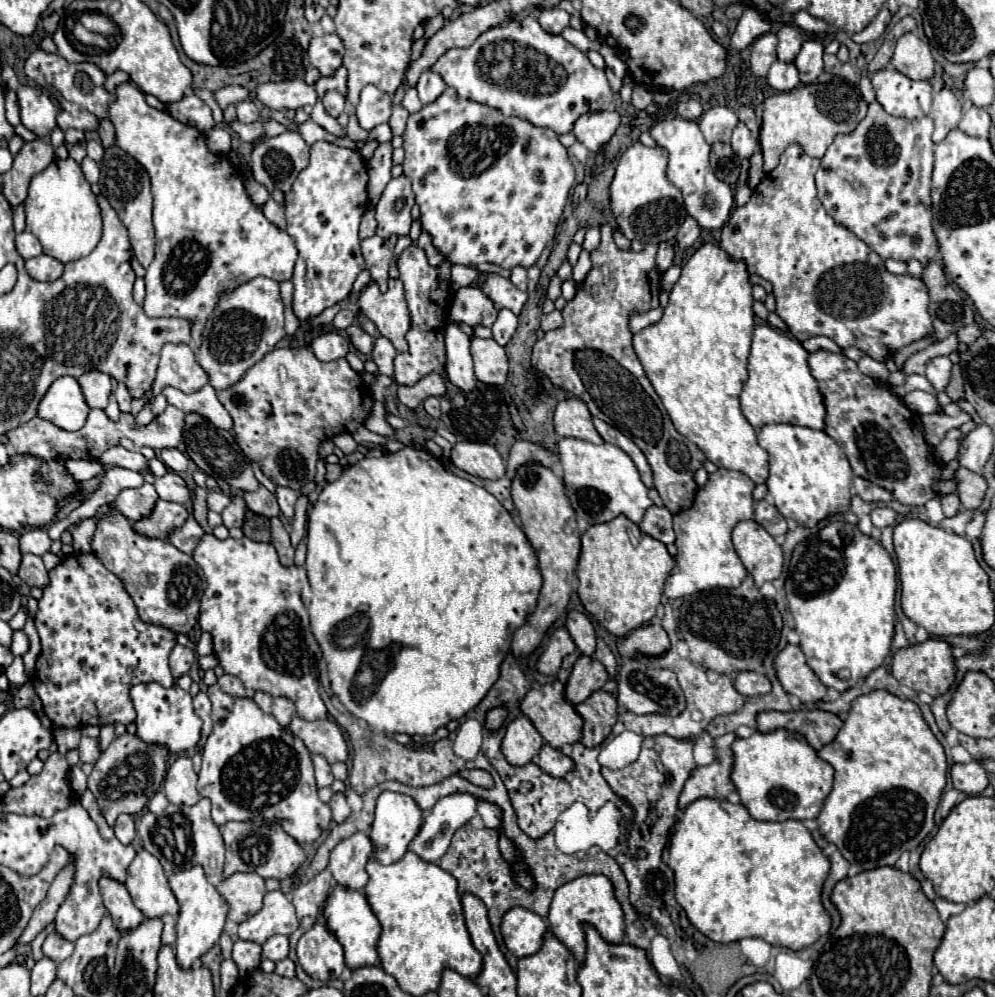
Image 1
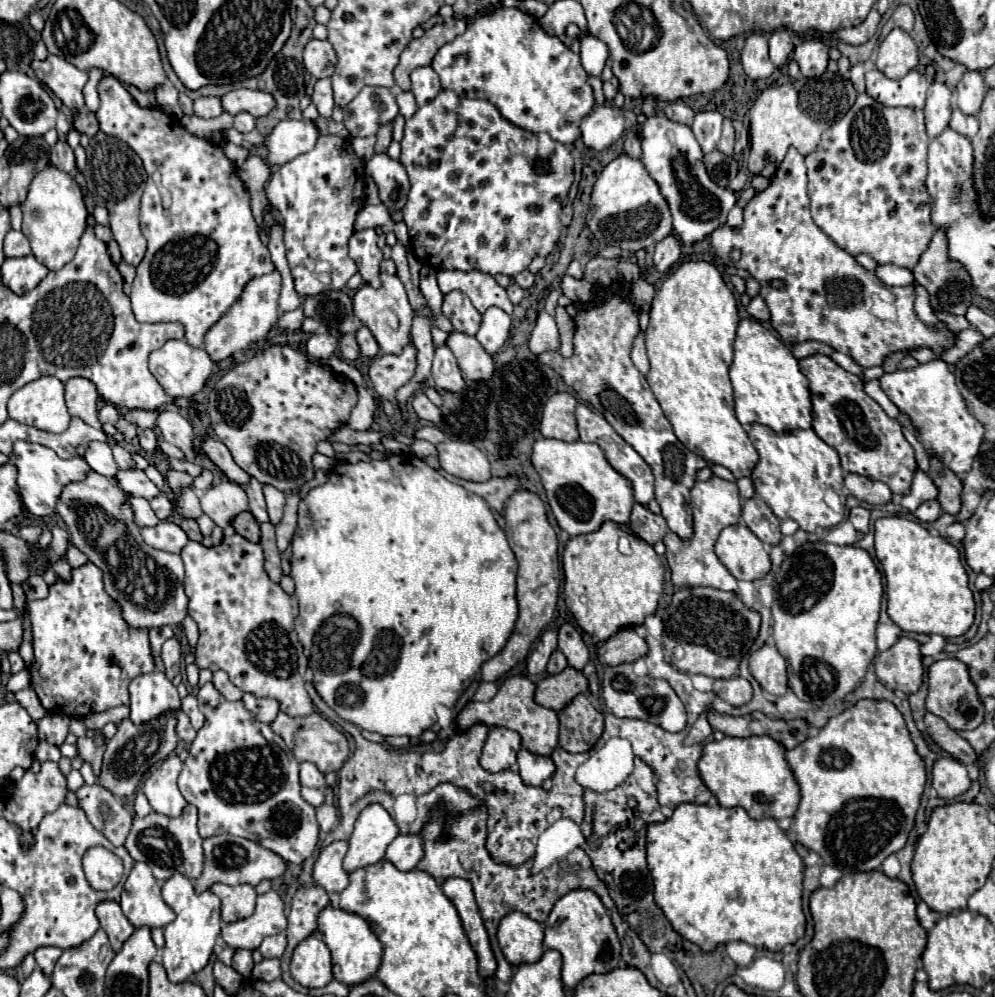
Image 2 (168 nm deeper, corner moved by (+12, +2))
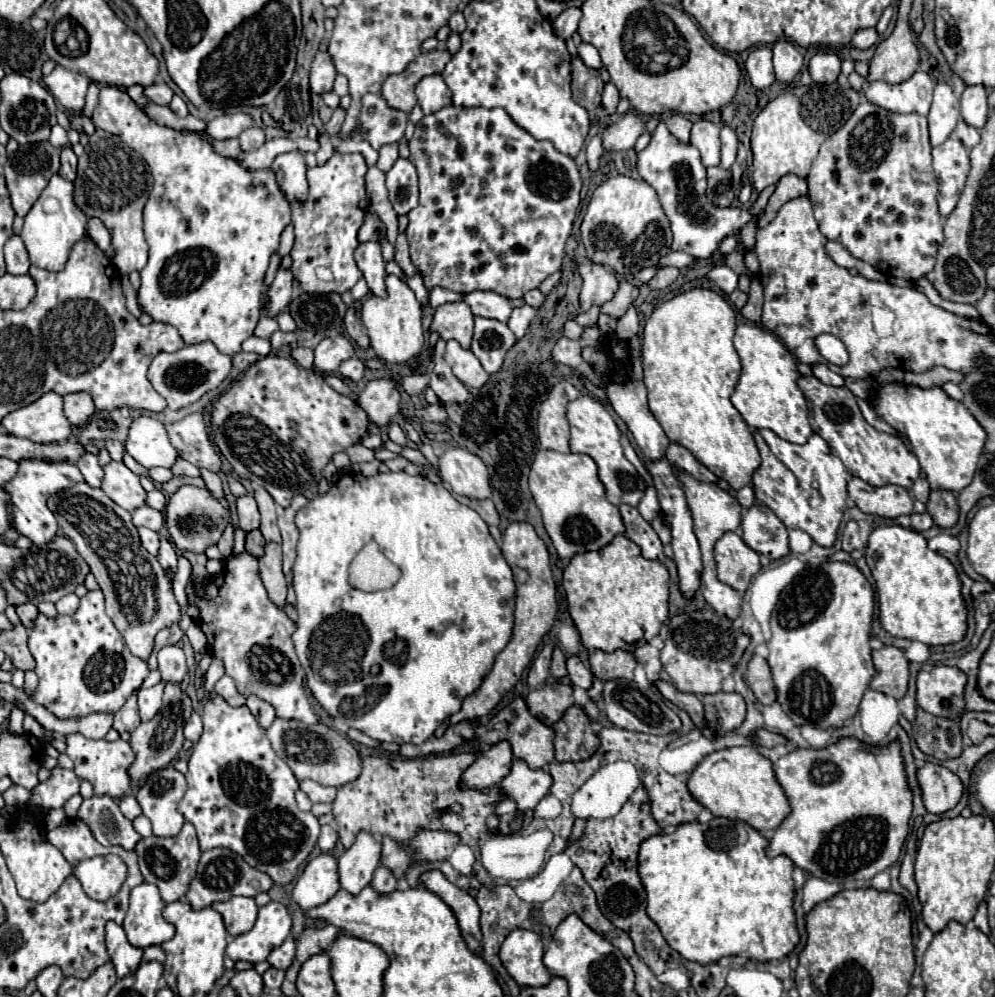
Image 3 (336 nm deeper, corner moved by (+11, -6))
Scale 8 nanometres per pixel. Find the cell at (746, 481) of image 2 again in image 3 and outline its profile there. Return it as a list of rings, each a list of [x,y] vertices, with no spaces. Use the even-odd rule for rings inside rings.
[[[745,485],[745,487],[741,487],[741,489],[737,491],[737,501],[739,501],[741,507],[745,507],[745,509],[749,509],[749,507],[755,503],[755,495],[753,495],[751,485]]]

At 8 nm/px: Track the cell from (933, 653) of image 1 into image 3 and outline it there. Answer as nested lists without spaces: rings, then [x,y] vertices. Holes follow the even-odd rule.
[[[885,645],[873,651],[873,663],[875,663],[875,675],[869,687],[873,691],[901,699],[907,693],[909,683],[909,661],[905,653],[897,647]]]

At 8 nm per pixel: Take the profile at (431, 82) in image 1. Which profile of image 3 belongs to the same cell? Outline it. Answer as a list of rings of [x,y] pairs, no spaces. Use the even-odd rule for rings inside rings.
[[[429,75],[429,77],[421,79],[421,83],[417,83],[417,87],[415,87],[415,95],[417,95],[419,105],[425,115],[435,113],[435,111],[443,109],[445,105],[451,105],[451,91],[445,85],[441,75]]]

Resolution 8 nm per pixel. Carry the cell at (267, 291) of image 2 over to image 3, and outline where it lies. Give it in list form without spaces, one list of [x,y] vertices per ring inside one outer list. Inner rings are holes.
[[[279,269],[275,281],[271,283],[271,289],[267,293],[267,305],[265,305],[265,313],[267,315],[277,315],[279,311],[283,311],[291,299],[293,293],[293,273],[291,269]]]

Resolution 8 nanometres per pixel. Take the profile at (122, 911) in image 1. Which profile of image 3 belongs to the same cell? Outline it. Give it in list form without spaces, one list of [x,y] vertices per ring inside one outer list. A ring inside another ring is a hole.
[[[113,921],[107,923],[107,951],[119,979],[137,971],[143,961],[143,951],[133,947],[125,937],[123,927]]]

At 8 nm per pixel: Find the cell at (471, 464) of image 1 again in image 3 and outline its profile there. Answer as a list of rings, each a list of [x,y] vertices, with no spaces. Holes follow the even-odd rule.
[[[449,447],[439,457],[439,471],[443,481],[449,483],[457,495],[471,499],[491,497],[489,473],[485,463],[477,455],[461,447]]]

